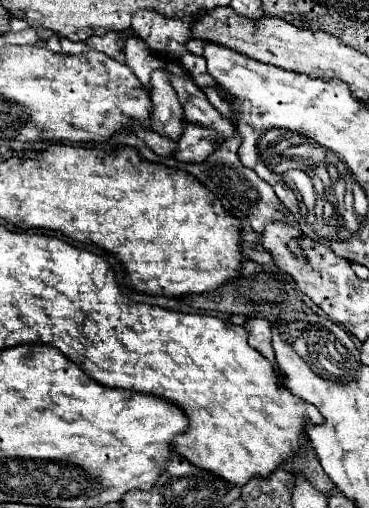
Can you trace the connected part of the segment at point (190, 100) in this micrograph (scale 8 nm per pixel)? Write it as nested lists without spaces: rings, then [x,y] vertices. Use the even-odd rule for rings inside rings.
[[[171,75],[169,81],[179,97],[179,103],[185,109],[185,121],[203,125],[203,127],[213,127],[219,133],[223,133],[223,139],[229,139],[235,135],[235,123],[223,117],[189,77],[185,79],[183,75]]]

